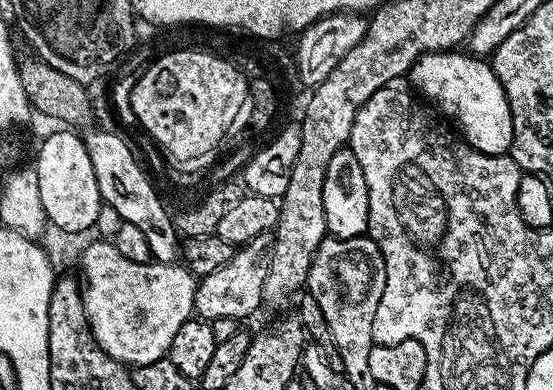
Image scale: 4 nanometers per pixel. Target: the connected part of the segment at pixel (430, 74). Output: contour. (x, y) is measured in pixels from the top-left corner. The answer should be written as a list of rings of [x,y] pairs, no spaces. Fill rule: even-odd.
[[[463,51],[423,53],[413,63],[409,80],[463,128],[464,142],[488,157],[502,157],[510,150],[513,139],[513,119],[505,91],[486,60],[459,52]]]

